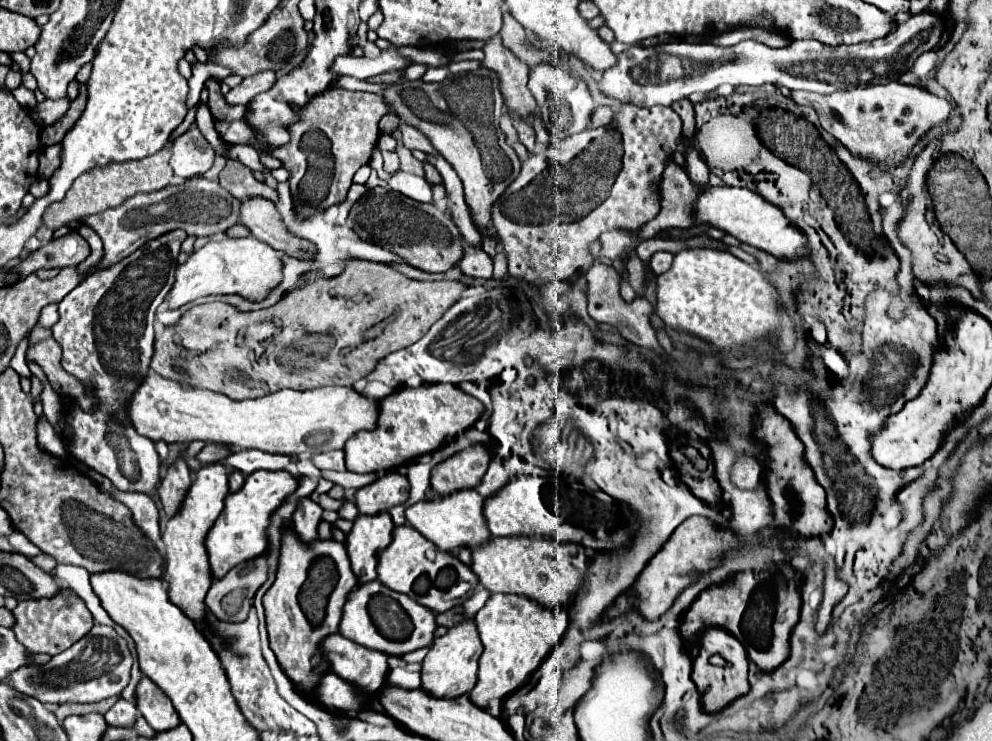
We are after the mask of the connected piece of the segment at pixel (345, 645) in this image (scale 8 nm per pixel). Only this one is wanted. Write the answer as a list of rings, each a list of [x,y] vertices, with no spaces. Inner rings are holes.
[[[335,632],[321,640],[329,668],[345,680],[359,684],[365,692],[377,692],[389,674],[389,654],[363,648],[361,644]]]

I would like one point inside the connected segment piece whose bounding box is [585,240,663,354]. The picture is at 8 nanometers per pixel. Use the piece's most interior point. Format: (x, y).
(605, 303)

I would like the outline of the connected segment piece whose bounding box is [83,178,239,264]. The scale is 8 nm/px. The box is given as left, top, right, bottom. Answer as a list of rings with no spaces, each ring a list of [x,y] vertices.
[[[179,180],[169,188],[151,194],[137,194],[125,200],[117,208],[109,208],[97,216],[83,220],[91,226],[105,244],[105,264],[115,264],[129,256],[135,248],[143,246],[147,240],[153,240],[175,228],[183,228],[187,234],[195,236],[215,236],[239,222],[239,200],[225,192],[219,182],[199,180]]]

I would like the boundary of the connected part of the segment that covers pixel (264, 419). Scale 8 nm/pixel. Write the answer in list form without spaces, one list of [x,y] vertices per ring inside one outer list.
[[[147,374],[145,384],[139,386],[135,392],[131,406],[129,406],[129,418],[133,426],[137,428],[139,434],[151,438],[151,440],[165,440],[165,442],[191,442],[191,440],[205,440],[205,442],[225,442],[225,444],[235,444],[239,450],[245,448],[255,448],[261,452],[269,454],[319,454],[319,452],[329,452],[343,448],[349,436],[359,430],[369,430],[375,428],[377,422],[377,402],[361,396],[353,388],[345,386],[325,386],[325,388],[315,388],[315,390],[279,390],[273,394],[267,394],[263,398],[253,398],[253,400],[231,400],[225,394],[209,392],[203,388],[185,388],[183,384]]]

